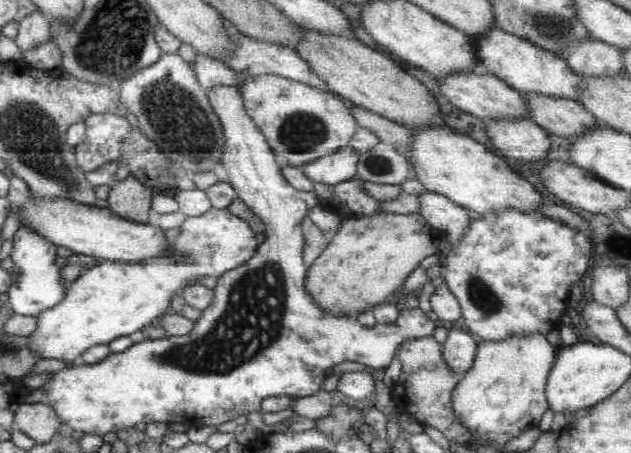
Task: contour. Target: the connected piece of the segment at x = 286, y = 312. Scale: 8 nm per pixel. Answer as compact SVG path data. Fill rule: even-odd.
M213 86L207 91L207 96L217 122L224 130L220 165L227 171L229 184L234 187L237 197L264 222L264 242L258 245L256 254L248 262L217 279L212 304L202 311L187 335L169 335L162 340L133 343L128 350L111 353L96 364L74 364L54 373L41 388L61 424L72 431L81 430L102 437L107 432L134 428L141 422L180 423L188 429L216 427L241 414L261 411L265 397L316 395L324 380L333 375L332 368L342 362L360 362L385 370L394 358L395 350L406 339L434 334L434 320L420 308L402 308L396 323L377 322L368 328L353 316L332 315L318 307L304 287L308 267L303 259L302 221L308 210L319 205L319 197L314 192L305 193L292 187L284 179L280 171L281 161L272 152L264 133L248 116L240 88Z

